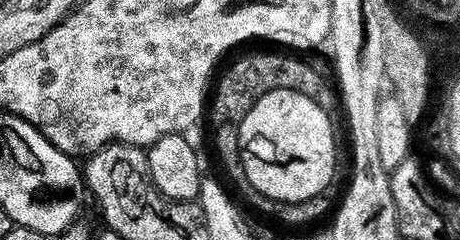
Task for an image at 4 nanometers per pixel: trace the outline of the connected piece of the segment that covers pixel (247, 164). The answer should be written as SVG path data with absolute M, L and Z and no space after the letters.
M279 88L269 90L262 97L259 97L254 106L244 114L238 128L238 154L246 172L246 185L255 189L263 197L271 197L274 201L307 201L316 195L326 193L329 190L330 180L334 177L334 128L336 128L335 122L330 121L325 111L316 103L312 103L312 99L308 99L306 93Z

